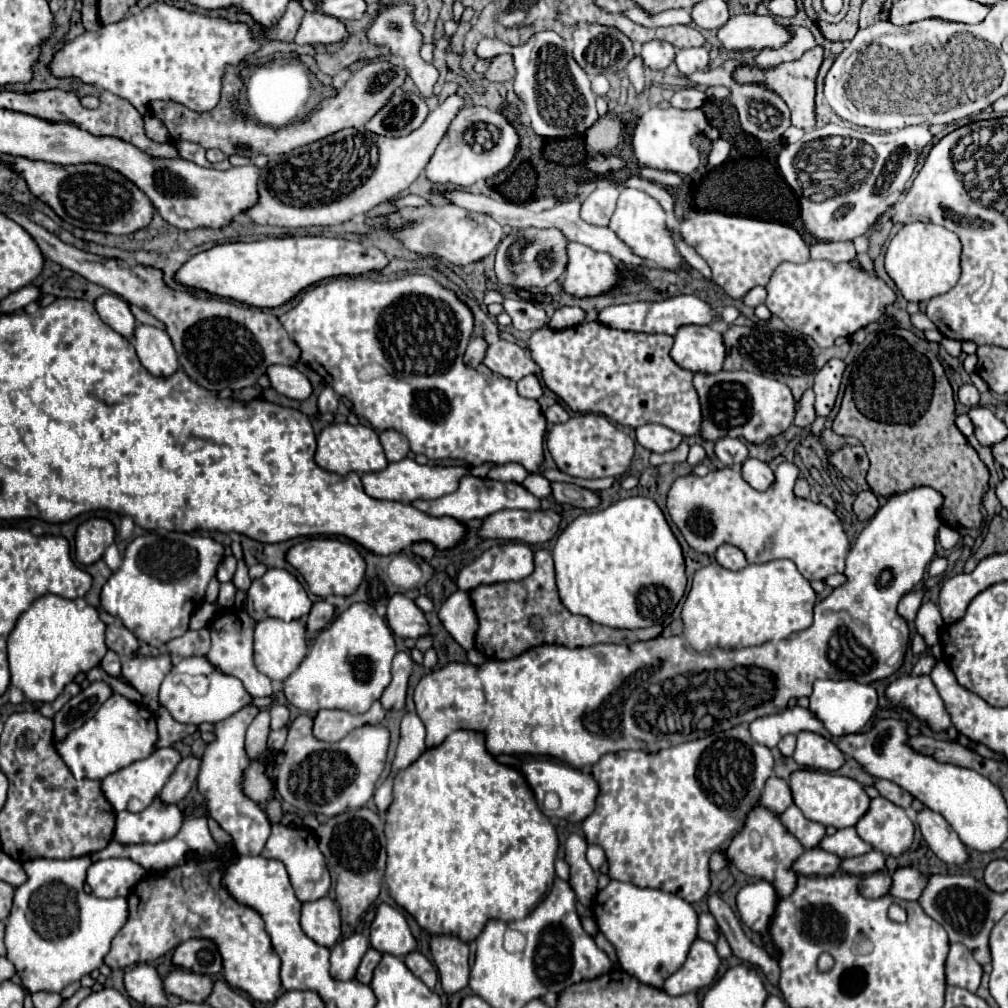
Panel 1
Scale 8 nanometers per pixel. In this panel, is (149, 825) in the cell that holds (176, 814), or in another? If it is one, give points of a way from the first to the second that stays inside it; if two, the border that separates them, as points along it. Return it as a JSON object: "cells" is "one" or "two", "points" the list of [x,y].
{"cells":"one","points":[[148,831]]}

